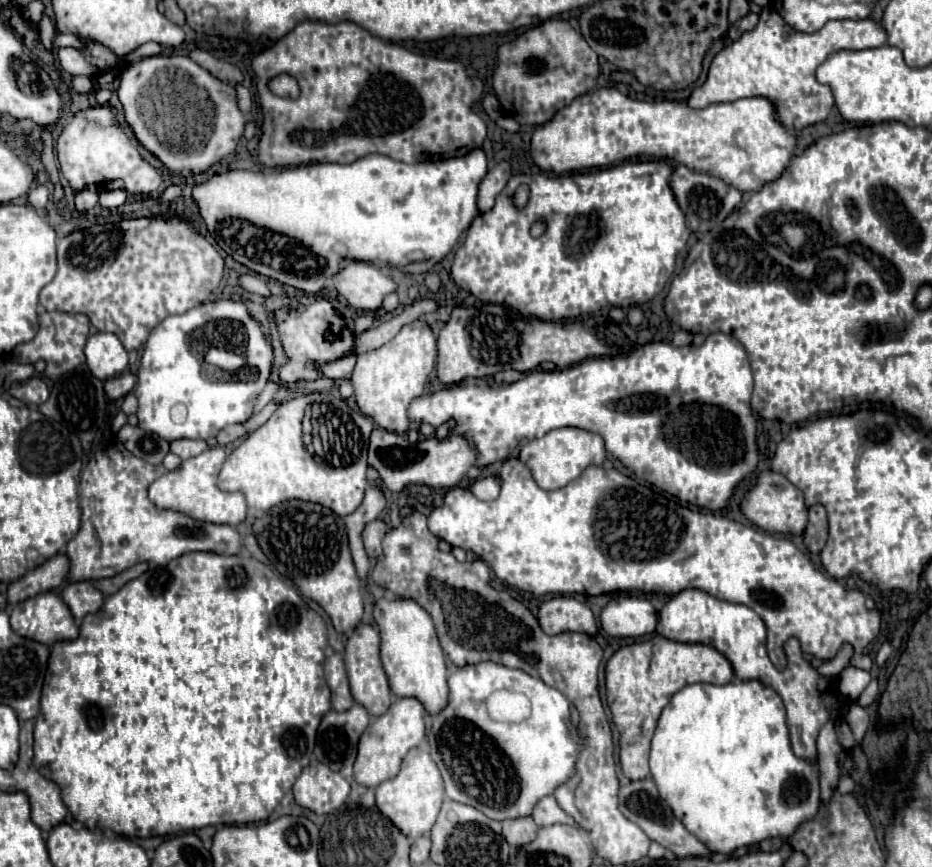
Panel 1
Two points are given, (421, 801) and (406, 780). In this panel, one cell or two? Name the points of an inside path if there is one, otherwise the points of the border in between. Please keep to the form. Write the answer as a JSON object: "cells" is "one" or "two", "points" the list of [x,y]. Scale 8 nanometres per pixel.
{"cells":"one","points":[[406,796]]}

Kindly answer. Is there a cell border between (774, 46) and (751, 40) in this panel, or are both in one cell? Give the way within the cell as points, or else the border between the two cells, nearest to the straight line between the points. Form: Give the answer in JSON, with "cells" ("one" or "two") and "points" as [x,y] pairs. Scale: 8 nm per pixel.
{"cells":"one","points":[[768,50]]}

